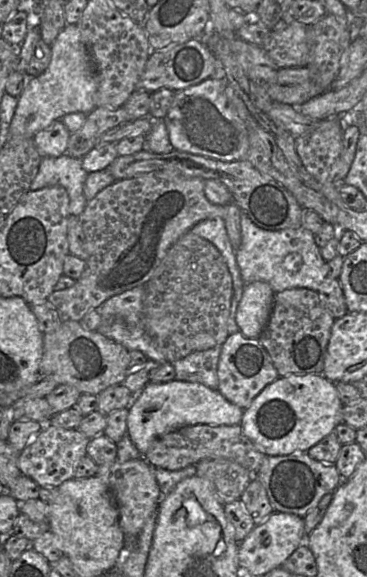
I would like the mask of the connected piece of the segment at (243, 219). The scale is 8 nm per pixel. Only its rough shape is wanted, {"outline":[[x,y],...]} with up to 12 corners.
{"outline":[[243,213],[244,284],[318,291],[328,266],[302,227],[261,229]]}

